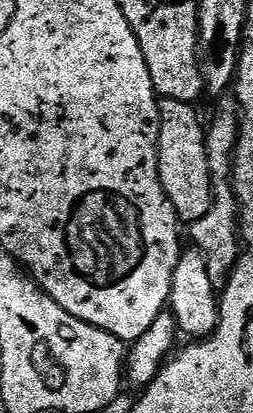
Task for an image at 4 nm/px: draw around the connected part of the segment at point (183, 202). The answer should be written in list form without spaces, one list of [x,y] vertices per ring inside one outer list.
[[[178,100],[160,101],[161,129],[157,139],[157,165],[159,178],[178,221],[190,226],[207,214],[213,205],[213,179],[207,162],[205,145],[206,125],[201,125],[193,104],[184,104]]]

